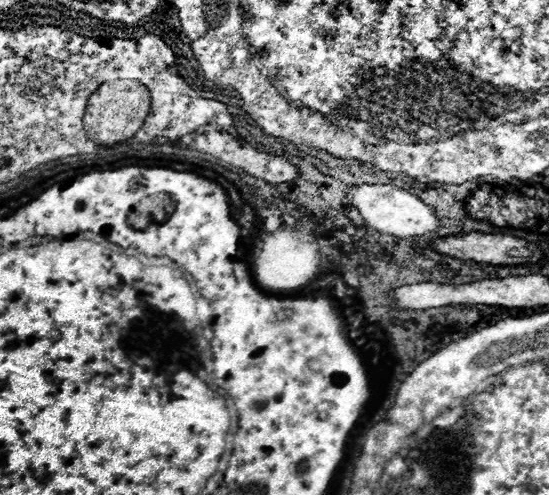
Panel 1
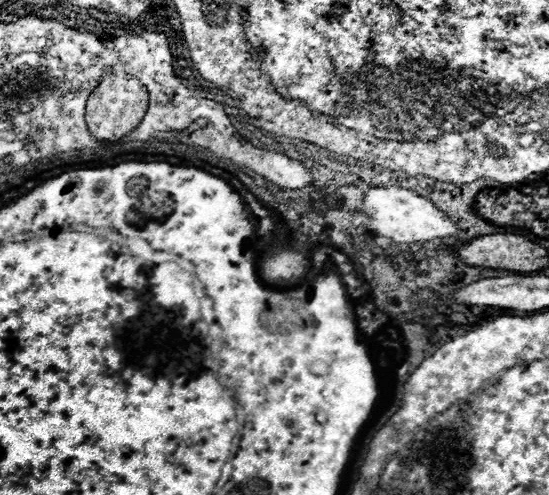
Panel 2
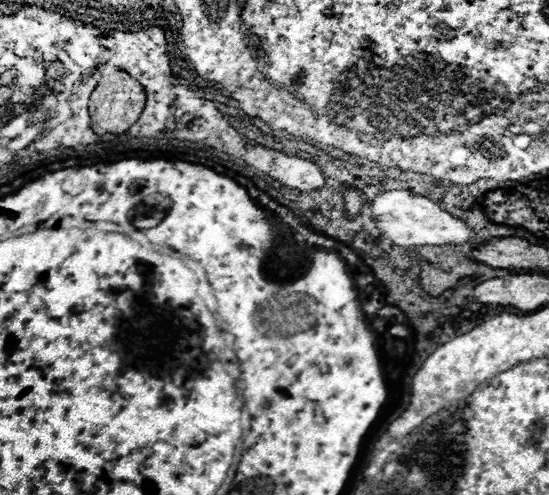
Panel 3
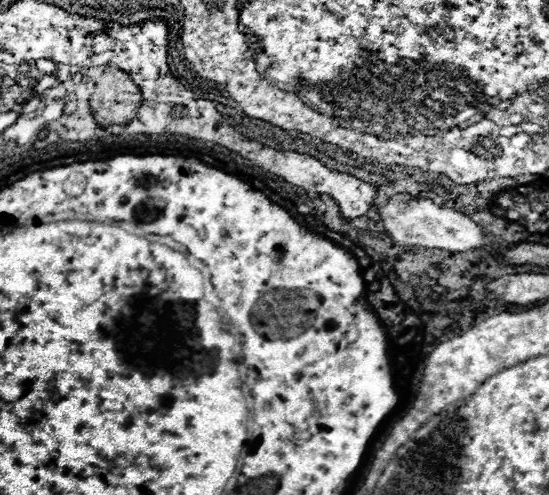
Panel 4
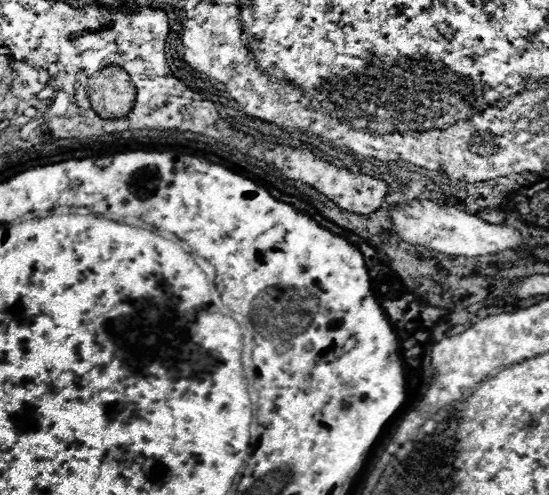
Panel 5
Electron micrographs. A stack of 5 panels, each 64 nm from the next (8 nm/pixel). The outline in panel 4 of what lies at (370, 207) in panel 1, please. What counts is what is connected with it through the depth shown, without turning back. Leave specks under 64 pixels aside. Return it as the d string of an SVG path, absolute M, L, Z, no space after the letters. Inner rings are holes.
M394 194L382 204L376 204L376 212L388 236L398 246L420 246L420 248L440 248L440 250L450 250L450 252L462 252L462 250L480 250L482 246L490 242L484 236L482 228L476 226L476 222L472 222L468 216L452 208L436 206L428 198L418 198L410 194Z

